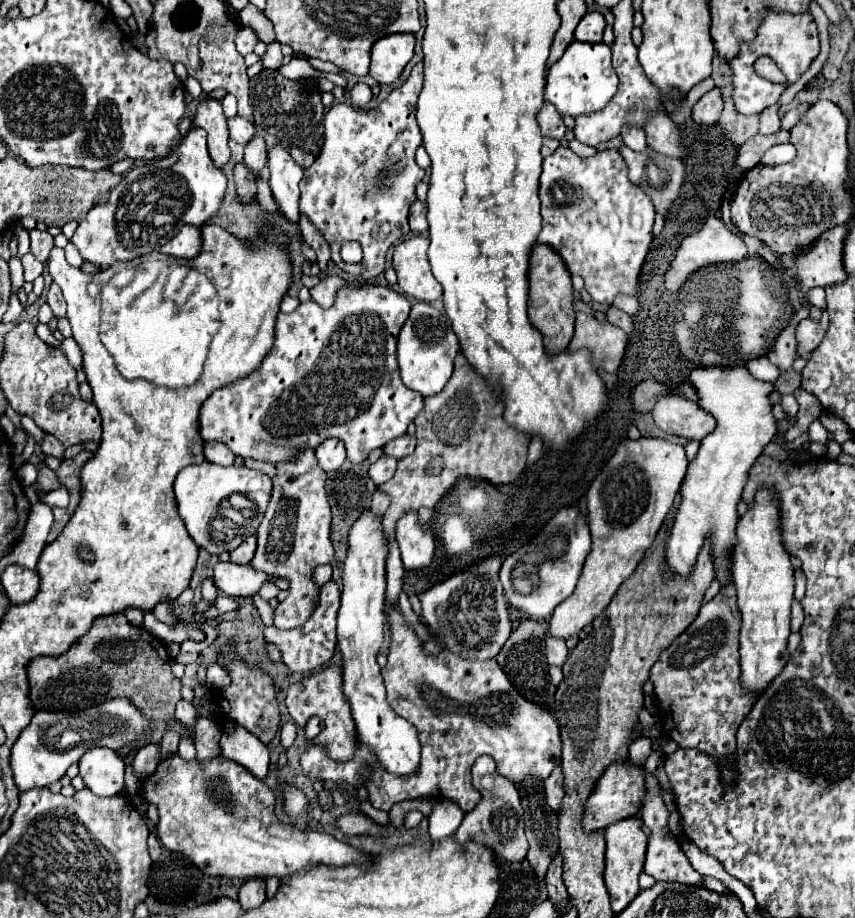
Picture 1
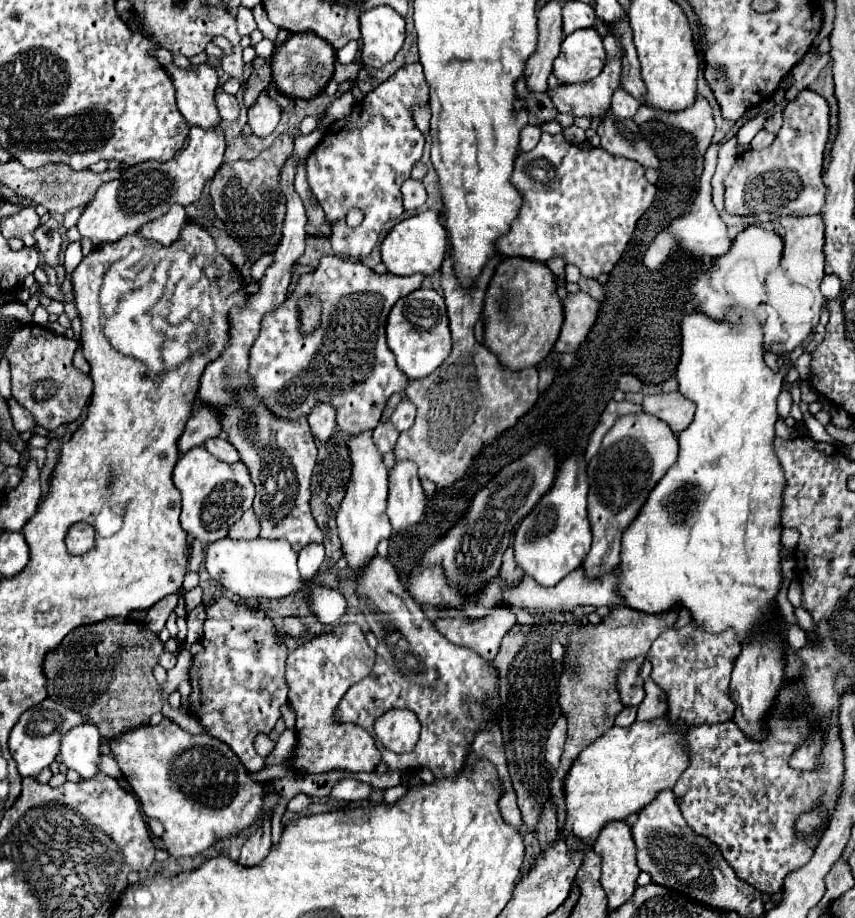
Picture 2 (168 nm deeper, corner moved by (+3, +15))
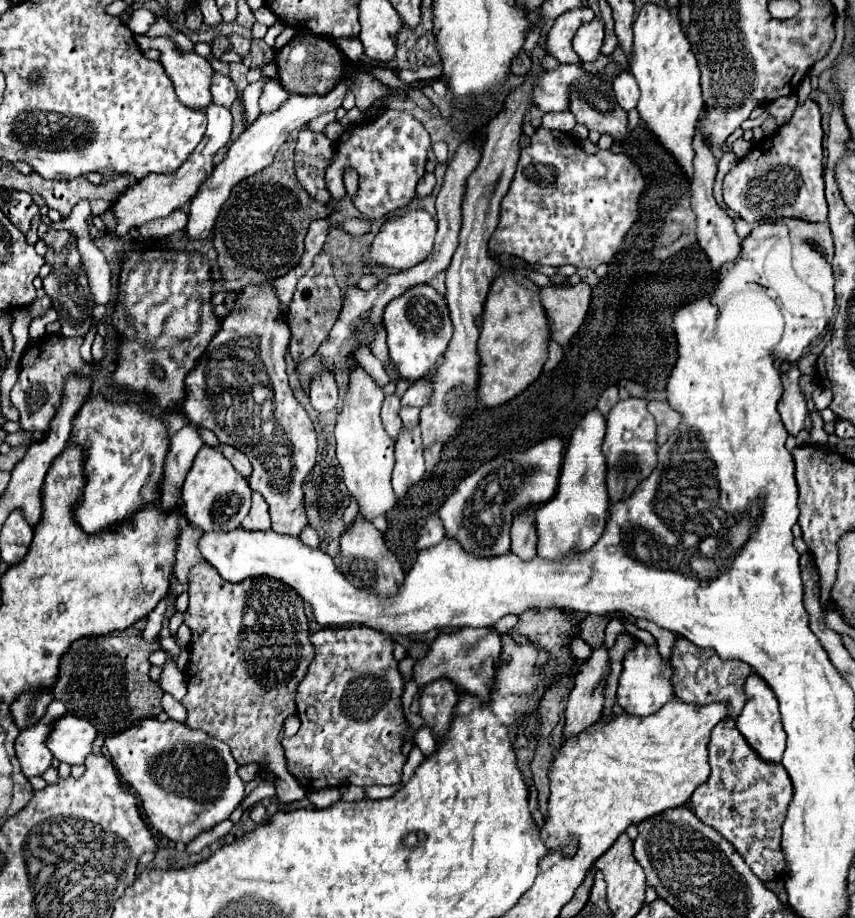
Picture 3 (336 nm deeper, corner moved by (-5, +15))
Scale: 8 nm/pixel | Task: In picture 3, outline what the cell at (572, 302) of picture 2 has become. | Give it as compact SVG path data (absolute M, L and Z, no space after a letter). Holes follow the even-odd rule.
M579 282L577 286L569 288L543 288L541 302L551 320L551 338L559 346L567 346L585 322L591 304L591 286Z

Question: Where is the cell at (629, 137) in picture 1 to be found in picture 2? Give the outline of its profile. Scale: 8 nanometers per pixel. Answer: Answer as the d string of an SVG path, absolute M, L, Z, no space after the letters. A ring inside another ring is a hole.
M617 88L611 96L611 110L615 116L619 118L633 118L633 114L639 108L639 100L635 100L629 92L625 92L623 88Z

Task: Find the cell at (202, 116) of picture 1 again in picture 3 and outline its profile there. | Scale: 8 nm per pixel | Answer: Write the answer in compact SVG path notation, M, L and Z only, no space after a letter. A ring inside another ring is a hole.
M137 36L137 42L139 42L139 48L141 50L149 50L149 48L155 48L161 52L161 64L167 72L167 76L173 80L173 86L175 86L175 92L177 92L177 98L183 106L187 108L193 108L193 110L205 110L209 104L211 104L211 76L215 74L209 60L197 56L195 52L181 52L177 50L175 42L165 38L165 36L159 36L159 38L149 38L149 36Z

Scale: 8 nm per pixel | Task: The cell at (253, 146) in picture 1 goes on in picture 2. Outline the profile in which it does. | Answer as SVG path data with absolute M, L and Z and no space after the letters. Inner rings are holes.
M265 90L259 92L257 100L249 108L249 126L253 134L259 138L269 136L277 128L279 118L281 118L281 106L277 104L277 100L273 100Z

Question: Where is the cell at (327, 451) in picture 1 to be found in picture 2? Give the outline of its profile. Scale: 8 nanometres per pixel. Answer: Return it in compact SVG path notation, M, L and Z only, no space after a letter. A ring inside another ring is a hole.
M321 402L321 404L315 404L307 416L309 420L309 426L311 426L311 432L315 438L319 438L321 442L327 442L333 438L333 432L335 432L335 410L331 404L327 402Z

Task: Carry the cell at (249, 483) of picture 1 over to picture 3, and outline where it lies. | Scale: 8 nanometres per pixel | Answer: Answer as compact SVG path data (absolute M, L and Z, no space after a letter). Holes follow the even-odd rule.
M203 444L183 484L183 510L187 520L203 532L231 532L241 526L251 508L251 492L247 478L239 476L221 450Z

